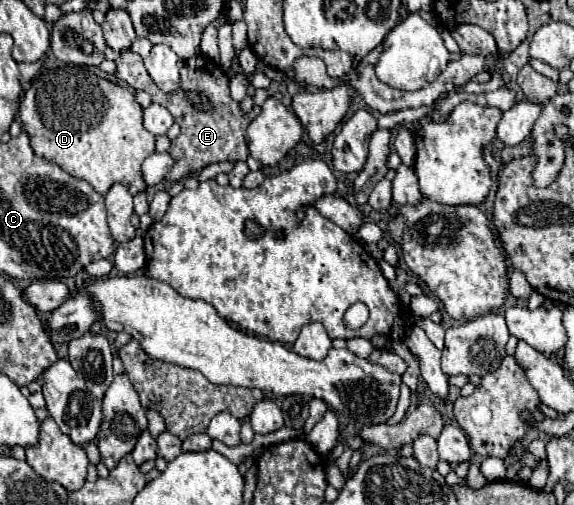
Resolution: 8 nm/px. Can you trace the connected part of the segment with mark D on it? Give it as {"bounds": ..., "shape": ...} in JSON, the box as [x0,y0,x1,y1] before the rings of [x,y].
{"bounds":[19,65,155,195],"shape":[[[79,65],[47,69],[25,91],[19,117],[39,157],[87,181],[97,193],[105,195],[115,183],[127,185],[133,195],[145,191],[141,163],[155,151],[155,135],[143,127],[141,105],[129,89],[101,79]]]}

